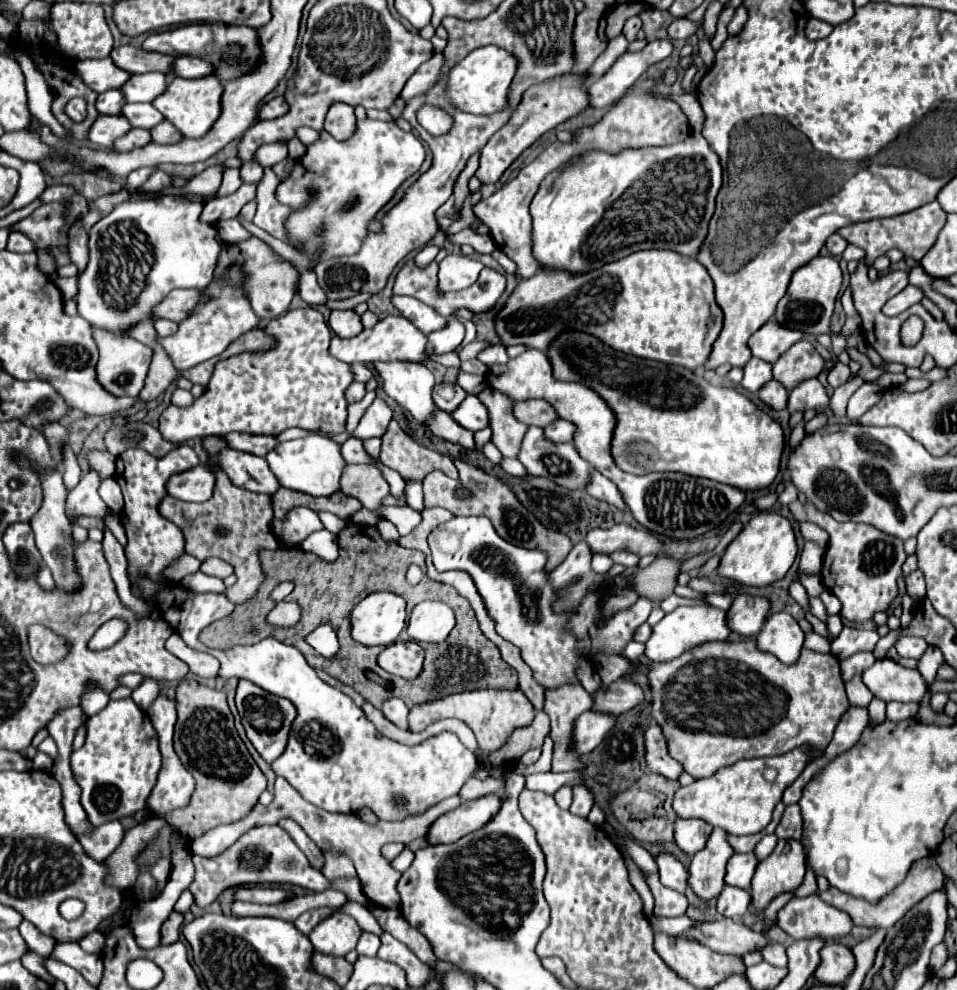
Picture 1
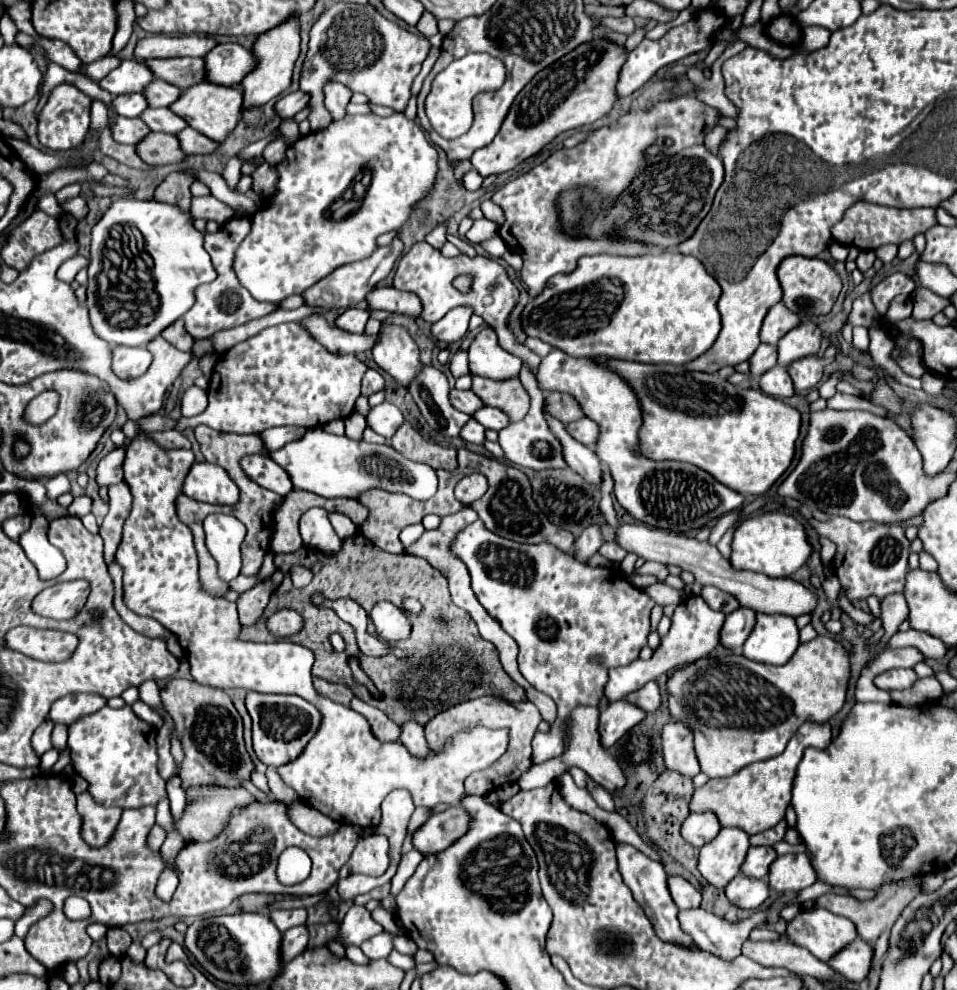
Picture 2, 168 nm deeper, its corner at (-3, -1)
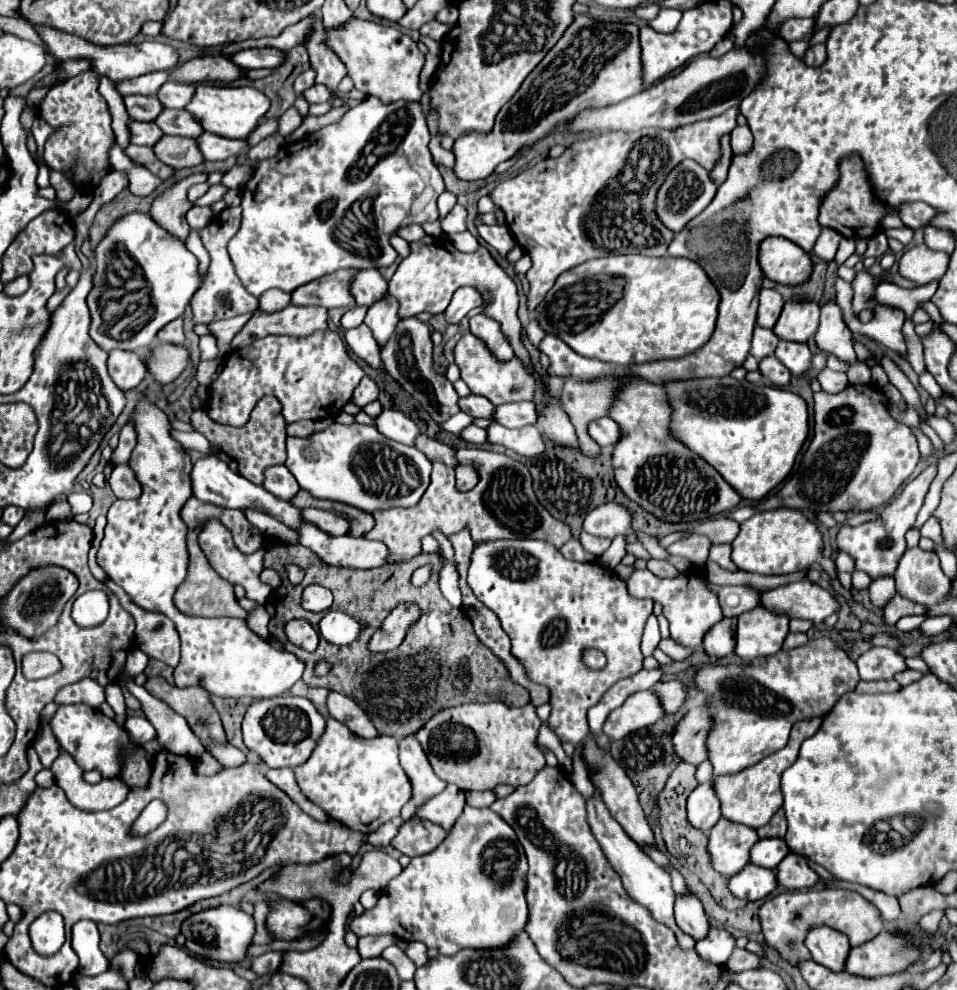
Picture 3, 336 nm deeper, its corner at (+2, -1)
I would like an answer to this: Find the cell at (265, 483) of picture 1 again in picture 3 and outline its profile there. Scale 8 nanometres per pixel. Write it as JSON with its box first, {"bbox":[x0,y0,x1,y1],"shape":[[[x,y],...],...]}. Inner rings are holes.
{"bbox":[264,466,300,500],"shape":[[[272,466],[266,470],[266,480],[264,480],[264,488],[274,494],[276,498],[282,500],[292,500],[296,496],[296,492],[300,490],[298,482],[294,480],[294,476],[290,474],[290,470],[286,466]]]}

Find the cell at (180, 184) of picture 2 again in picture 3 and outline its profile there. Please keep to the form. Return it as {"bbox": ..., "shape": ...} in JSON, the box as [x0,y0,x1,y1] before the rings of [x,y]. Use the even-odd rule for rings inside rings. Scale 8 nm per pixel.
{"bbox":[150,172,206,242],"shape":[[[204,172],[200,174],[192,174],[180,182],[176,182],[170,190],[166,190],[162,196],[158,196],[152,204],[150,216],[156,224],[160,224],[162,228],[166,228],[170,234],[174,234],[174,238],[186,242],[188,234],[190,234],[190,226],[186,222],[186,212],[190,210],[190,202],[186,198],[186,192],[190,186],[206,182]]]}

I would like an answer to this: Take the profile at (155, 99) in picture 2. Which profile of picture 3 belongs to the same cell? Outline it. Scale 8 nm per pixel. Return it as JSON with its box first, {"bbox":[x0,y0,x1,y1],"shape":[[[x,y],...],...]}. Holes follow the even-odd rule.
{"bbox":[158,80,194,108],"shape":[[[168,80],[162,90],[158,92],[158,100],[164,104],[164,108],[186,108],[186,104],[190,104],[194,96],[194,86],[190,84],[182,84],[182,82],[174,82]]]}

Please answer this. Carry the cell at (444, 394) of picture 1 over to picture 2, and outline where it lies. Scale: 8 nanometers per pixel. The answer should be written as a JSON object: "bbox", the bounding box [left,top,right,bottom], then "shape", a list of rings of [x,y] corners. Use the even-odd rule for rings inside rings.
{"bbox":[451,388,483,416],"shape":[[[453,388],[451,390],[451,406],[457,408],[459,412],[467,412],[471,416],[477,408],[483,406],[483,402],[471,390],[457,390],[457,388]]]}

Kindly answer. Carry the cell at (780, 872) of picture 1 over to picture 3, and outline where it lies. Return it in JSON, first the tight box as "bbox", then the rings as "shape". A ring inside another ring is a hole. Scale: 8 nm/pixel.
{"bbox":[776,852,820,890],"shape":[[[792,852],[778,864],[776,878],[778,878],[778,884],[788,890],[804,890],[820,882],[820,876],[810,868],[808,860]]]}

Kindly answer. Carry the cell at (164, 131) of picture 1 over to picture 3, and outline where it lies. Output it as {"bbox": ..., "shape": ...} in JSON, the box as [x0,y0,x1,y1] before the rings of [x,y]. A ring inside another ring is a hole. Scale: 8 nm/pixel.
{"bbox":[198,132,248,160],"shape":[[[204,132],[198,138],[198,146],[206,160],[226,160],[230,156],[246,156],[248,140],[230,140],[212,132]]]}

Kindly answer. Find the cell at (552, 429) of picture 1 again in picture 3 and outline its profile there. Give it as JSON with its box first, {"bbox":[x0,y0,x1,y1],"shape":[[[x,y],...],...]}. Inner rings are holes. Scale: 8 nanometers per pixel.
{"bbox":[588,418,620,448],"shape":[[[598,418],[598,420],[590,422],[588,434],[596,440],[598,446],[606,448],[606,446],[614,446],[618,442],[620,428],[612,418]]]}

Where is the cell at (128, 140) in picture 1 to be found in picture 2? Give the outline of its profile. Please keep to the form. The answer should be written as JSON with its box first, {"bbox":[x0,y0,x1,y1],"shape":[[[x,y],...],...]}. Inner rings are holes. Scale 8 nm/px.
{"bbox":[135,132,185,166],"shape":[[[149,132],[139,144],[135,144],[135,152],[149,166],[173,164],[185,158],[183,150],[179,148],[179,140],[173,134],[161,132]]]}

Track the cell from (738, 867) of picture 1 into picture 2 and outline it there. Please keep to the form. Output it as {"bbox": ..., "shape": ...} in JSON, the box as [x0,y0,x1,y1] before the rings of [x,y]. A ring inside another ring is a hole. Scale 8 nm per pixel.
{"bbox":[741,846,777,880],"shape":[[[769,846],[749,848],[747,858],[745,858],[745,864],[741,866],[741,872],[743,872],[743,876],[747,876],[747,878],[761,880],[761,878],[767,876],[769,864],[771,864],[775,858],[777,858],[777,854],[775,854],[775,850],[769,848]]]}

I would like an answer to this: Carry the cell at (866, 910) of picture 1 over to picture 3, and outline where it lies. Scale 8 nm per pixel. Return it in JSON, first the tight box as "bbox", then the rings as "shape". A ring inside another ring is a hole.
{"bbox":[758,890,882,968],"shape":[[[796,890],[796,892],[782,892],[774,898],[766,898],[758,910],[758,918],[762,924],[762,934],[766,946],[778,950],[778,954],[798,968],[802,960],[810,960],[810,952],[804,944],[806,932],[814,926],[830,926],[850,938],[850,944],[858,946],[882,932],[882,920],[876,906],[872,906],[866,898],[852,890]]]}

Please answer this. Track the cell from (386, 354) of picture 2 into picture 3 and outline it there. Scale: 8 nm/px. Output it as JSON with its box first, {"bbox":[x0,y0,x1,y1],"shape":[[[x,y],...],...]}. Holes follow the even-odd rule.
{"bbox":[364,294,398,346],"shape":[[[390,294],[382,296],[382,300],[376,300],[374,304],[368,306],[368,314],[364,322],[374,332],[378,344],[380,346],[386,344],[386,340],[394,334],[398,324],[398,300],[394,300],[394,296]]]}

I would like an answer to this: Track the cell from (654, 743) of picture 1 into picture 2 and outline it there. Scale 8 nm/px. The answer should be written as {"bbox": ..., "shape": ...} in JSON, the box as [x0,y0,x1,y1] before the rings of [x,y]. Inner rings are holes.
{"bbox":[661,720,701,778],"shape":[[[677,720],[665,724],[661,732],[661,744],[663,744],[663,760],[669,770],[683,772],[683,776],[691,778],[701,772],[693,752],[693,734],[687,724],[681,724]]]}

